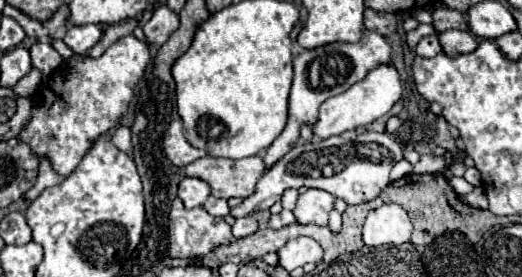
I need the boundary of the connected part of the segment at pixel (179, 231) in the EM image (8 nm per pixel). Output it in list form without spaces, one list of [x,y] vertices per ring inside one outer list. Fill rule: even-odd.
[[[180,199],[172,203],[170,209],[170,225],[168,225],[168,235],[170,235],[170,245],[168,253],[172,259],[202,259],[208,253],[216,251],[222,245],[230,245],[236,241],[236,237],[230,231],[230,225],[222,217],[210,215],[204,207],[194,207],[186,209]]]

